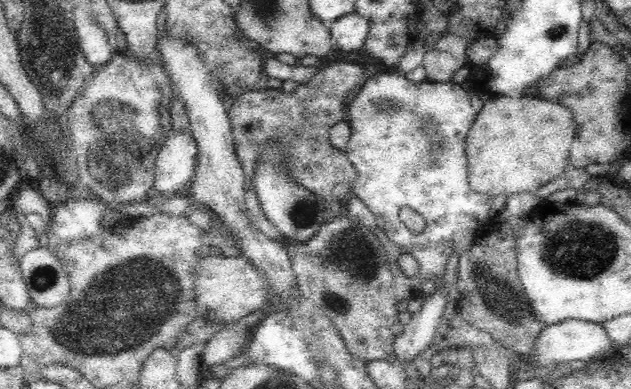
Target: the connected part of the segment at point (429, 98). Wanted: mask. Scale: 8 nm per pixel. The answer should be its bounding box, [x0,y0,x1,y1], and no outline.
[345,73,507,248]

